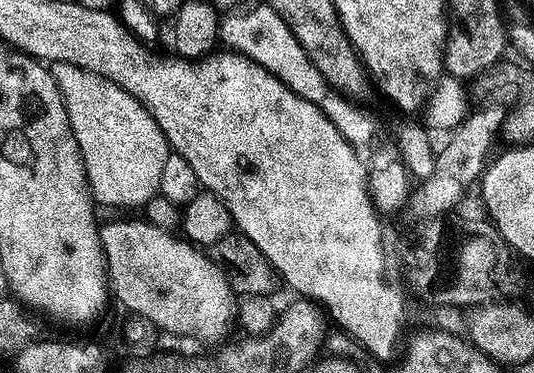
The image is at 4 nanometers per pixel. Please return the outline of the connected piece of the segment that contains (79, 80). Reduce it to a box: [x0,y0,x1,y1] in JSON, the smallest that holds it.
[48,61,171,207]

